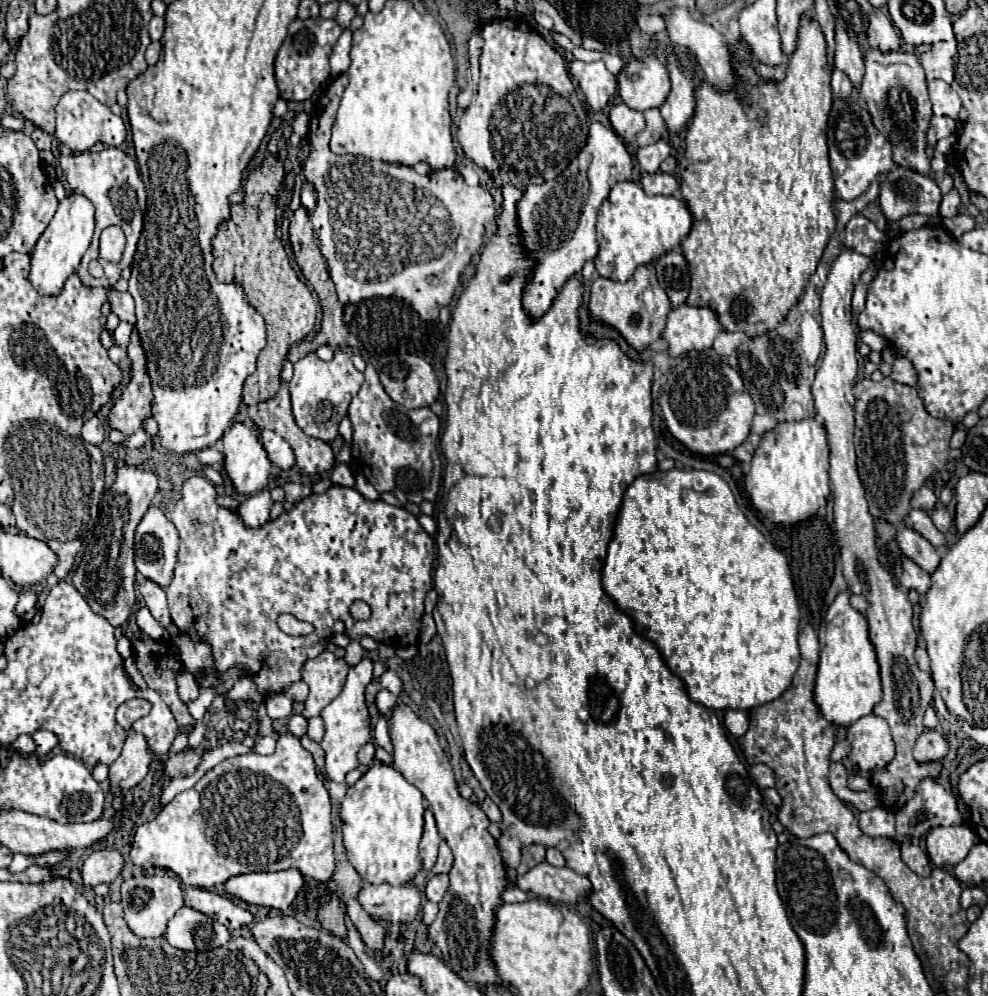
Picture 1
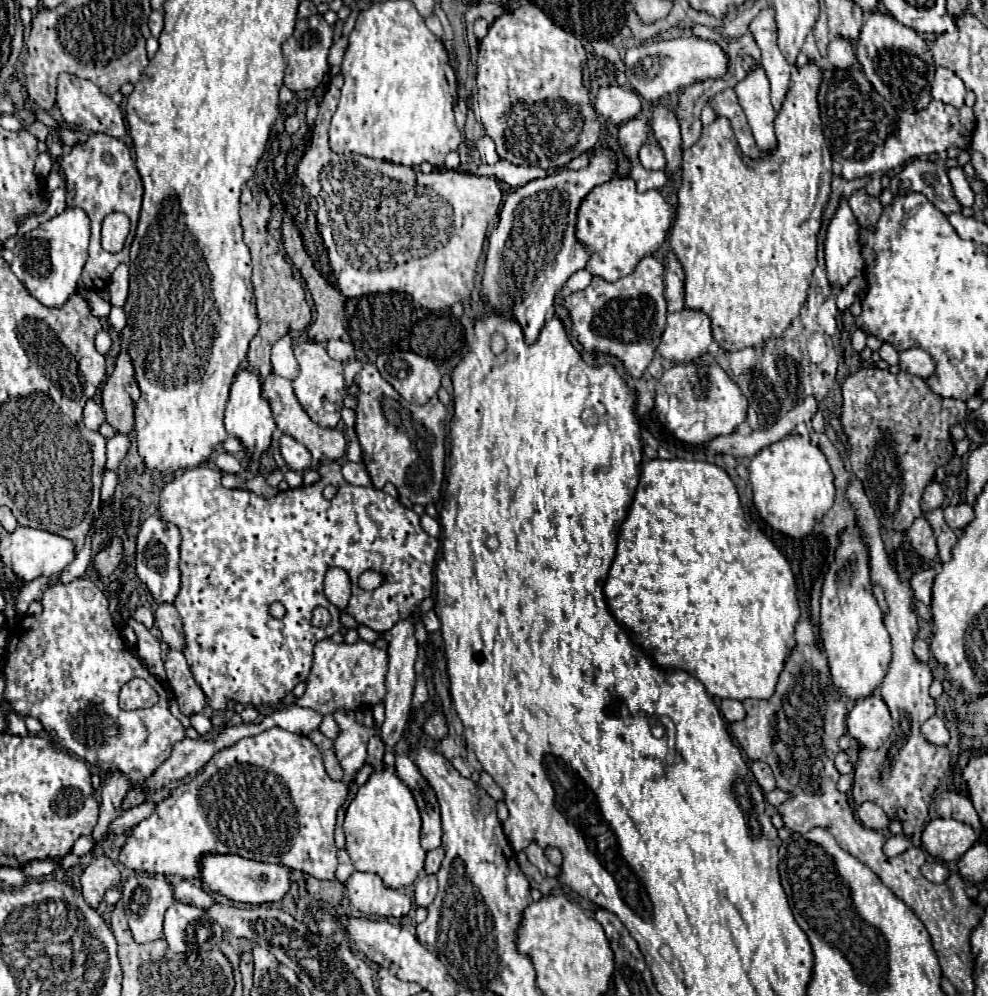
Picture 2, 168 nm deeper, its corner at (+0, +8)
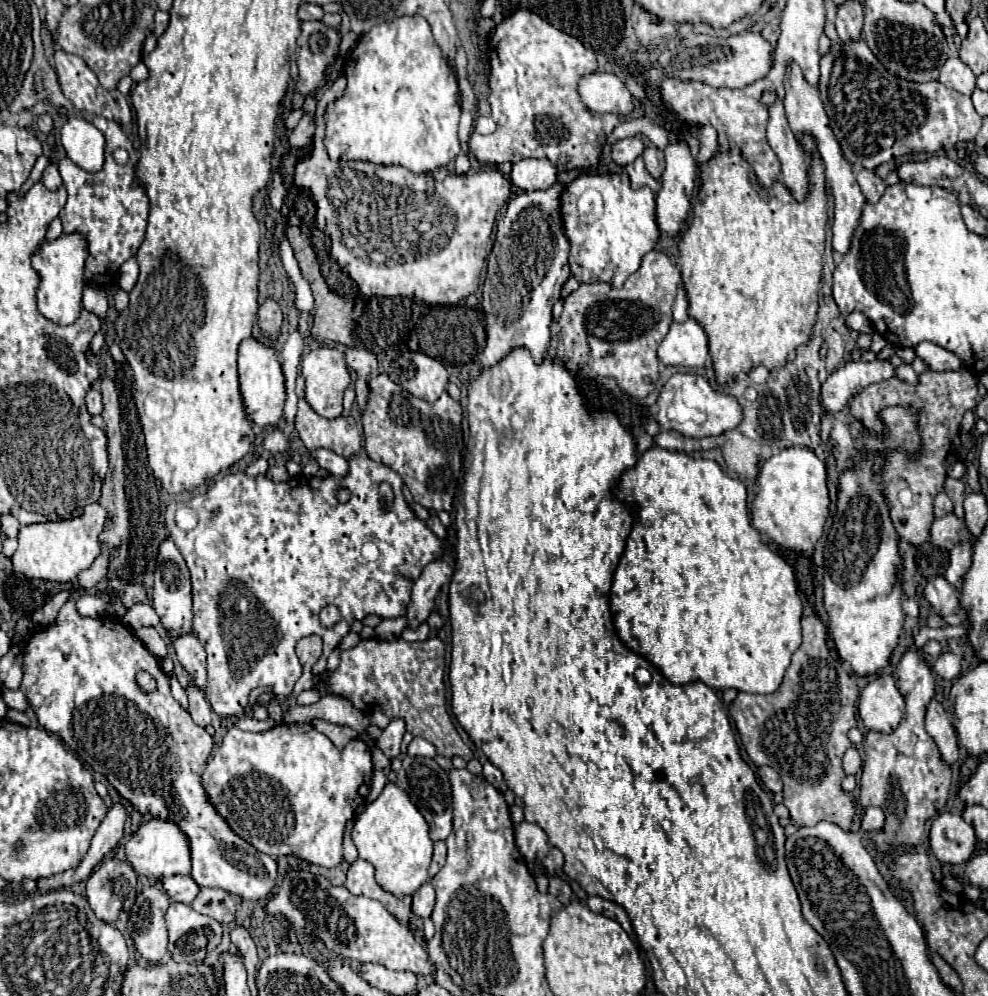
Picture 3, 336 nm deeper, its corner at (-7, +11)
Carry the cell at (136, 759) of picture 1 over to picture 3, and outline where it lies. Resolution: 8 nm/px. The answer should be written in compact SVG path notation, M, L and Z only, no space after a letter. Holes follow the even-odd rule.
M113 804L105 816L105 820L101 822L101 826L97 828L89 852L85 854L85 858L81 860L81 864L73 870L67 870L63 874L57 874L55 878L47 878L47 880L39 880L37 888L39 892L51 892L51 890L59 890L59 888L67 888L73 884L79 884L83 880L87 880L93 872L93 868L105 858L105 854L109 850L113 850L121 838L123 838L123 826L127 820L127 812L123 806Z

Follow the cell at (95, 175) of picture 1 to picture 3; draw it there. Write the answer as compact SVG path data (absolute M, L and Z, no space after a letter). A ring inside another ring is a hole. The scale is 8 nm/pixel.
M95 116L93 124L103 130L107 138L107 150L105 150L105 166L99 172L85 172L79 170L69 158L59 160L59 172L63 178L63 186L67 190L67 202L59 212L59 218L63 222L63 234L81 234L87 240L87 260L85 260L85 284L89 286L109 286L117 280L121 264L135 256L147 226L147 196L141 188L141 182L135 178L135 162L139 160L139 154L135 152L133 144L121 130L121 126L113 120L107 120L103 116ZM117 148L125 148L129 152L127 164L117 164L113 158L113 152Z

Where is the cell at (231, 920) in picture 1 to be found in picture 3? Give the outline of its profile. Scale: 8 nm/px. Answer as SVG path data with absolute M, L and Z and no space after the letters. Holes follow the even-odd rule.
M171 876L171 878L163 878L163 890L165 894L173 900L173 902L183 902L189 904L195 894L199 892L199 886L193 882L191 876Z

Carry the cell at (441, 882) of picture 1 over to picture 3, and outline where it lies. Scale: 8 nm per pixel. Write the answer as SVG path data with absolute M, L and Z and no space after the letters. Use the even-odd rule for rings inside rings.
M423 884L415 894L413 894L413 914L419 918L431 916L435 906L435 890L431 890L431 884Z

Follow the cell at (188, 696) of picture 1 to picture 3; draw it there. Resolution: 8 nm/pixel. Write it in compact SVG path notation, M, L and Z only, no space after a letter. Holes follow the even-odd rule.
M189 686L187 696L189 696L189 714L199 726L207 728L211 724L211 704L207 702L205 694L199 688Z

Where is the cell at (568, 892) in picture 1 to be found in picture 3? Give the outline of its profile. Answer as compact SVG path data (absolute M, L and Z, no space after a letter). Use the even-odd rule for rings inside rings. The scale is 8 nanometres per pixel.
M519 822L515 824L515 844L519 848L519 852L525 856L525 860L533 860L533 858L545 858L547 850L551 848L547 842L547 834L531 822Z

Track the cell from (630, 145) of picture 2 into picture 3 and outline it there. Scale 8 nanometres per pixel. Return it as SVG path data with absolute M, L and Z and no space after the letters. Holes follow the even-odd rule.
M633 136L633 138L623 138L623 140L617 140L613 146L611 146L611 158L615 164L619 166L627 166L629 162L633 162L637 156L641 156L641 152L645 150L643 142Z

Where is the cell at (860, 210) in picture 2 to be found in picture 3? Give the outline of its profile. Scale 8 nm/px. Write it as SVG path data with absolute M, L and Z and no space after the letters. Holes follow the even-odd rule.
M865 168L859 170L857 182L859 182L859 186L861 186L861 190L863 190L863 194L869 202L877 202L883 196L885 188L887 188L887 184L875 172L865 170Z

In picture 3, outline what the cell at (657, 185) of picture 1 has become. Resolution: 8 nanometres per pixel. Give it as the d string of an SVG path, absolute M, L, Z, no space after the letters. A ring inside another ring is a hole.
M639 156L635 162L627 164L627 166L625 166L625 170L627 170L629 178L631 178L631 186L633 186L633 188L647 186L647 188L651 188L651 190L653 190L653 194L657 194L657 192L659 192L659 180L651 178L651 174L647 172L647 168L645 168L645 164L643 164L643 158L641 158L641 156Z

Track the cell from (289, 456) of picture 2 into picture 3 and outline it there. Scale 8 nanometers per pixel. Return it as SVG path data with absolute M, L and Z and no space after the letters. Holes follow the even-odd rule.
M323 448L315 450L313 458L319 462L319 466L323 470L327 470L333 476L341 476L343 478L349 472L349 460L339 456L339 454L335 454L335 452L331 452L331 450L323 450Z

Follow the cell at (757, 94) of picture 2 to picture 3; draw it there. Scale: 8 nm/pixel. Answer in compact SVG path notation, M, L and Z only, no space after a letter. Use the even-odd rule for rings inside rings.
M771 92L763 94L763 104L769 106L767 140L781 160L783 182L789 188L789 192L795 196L795 200L803 202L809 194L807 158L805 158L799 142L795 140L795 134L791 132L789 122L785 118L783 104L775 98L775 94L771 94Z

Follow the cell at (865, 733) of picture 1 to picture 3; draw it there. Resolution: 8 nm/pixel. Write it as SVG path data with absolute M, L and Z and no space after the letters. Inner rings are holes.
M879 674L869 680L859 696L859 716L865 728L875 732L893 732L905 710L905 700L891 674Z

